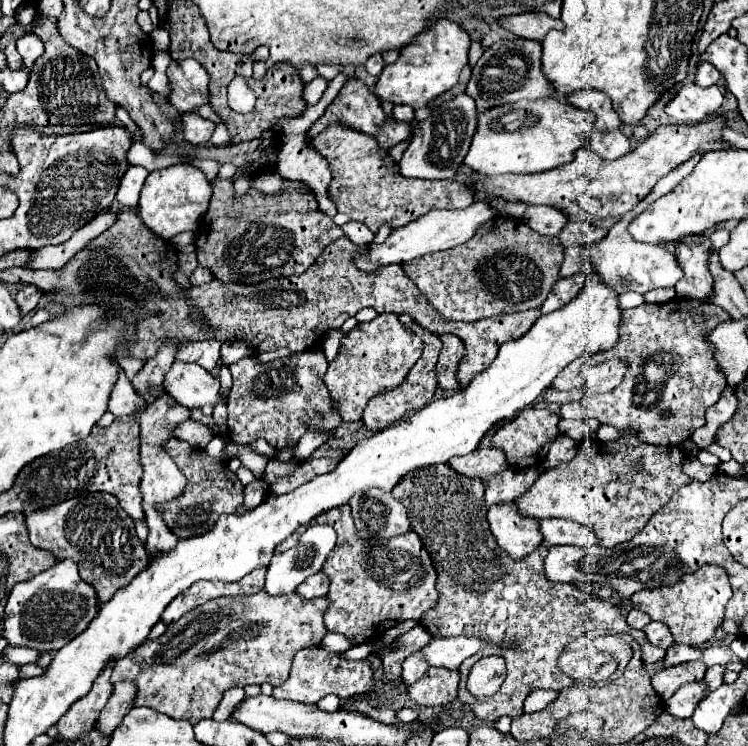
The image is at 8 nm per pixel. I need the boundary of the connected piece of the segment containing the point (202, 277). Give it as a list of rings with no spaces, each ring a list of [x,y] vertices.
[[[201,265],[191,275],[191,285],[195,285],[195,287],[199,287],[203,283],[209,283],[209,281],[211,281],[211,273],[205,267],[201,267]]]

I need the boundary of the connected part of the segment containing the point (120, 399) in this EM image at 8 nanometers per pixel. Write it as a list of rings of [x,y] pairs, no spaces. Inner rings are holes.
[[[119,373],[115,391],[111,393],[111,401],[109,401],[109,411],[115,417],[121,415],[133,415],[135,409],[143,411],[143,407],[147,407],[147,403],[135,393],[131,381],[125,377],[125,373]]]

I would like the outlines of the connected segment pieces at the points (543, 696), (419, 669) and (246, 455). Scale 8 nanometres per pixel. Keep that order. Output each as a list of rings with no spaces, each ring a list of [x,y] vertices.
[[[541,689],[541,691],[533,691],[527,695],[525,699],[525,709],[527,713],[535,713],[535,711],[541,711],[543,707],[547,707],[553,699],[557,697],[557,691],[551,691],[551,689]]]
[[[413,653],[403,661],[403,673],[401,673],[401,683],[403,685],[413,685],[417,679],[421,679],[427,673],[427,663],[421,655]]]
[[[229,441],[227,453],[235,453],[235,451],[241,451],[241,463],[247,465],[247,469],[251,469],[257,479],[263,479],[263,471],[265,471],[265,465],[267,465],[269,459],[255,453],[255,451],[251,451],[249,445],[237,445],[237,443]]]

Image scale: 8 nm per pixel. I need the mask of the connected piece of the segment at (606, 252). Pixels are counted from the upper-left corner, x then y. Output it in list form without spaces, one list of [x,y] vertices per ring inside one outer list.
[[[695,153],[689,161],[685,161],[683,165],[675,167],[668,175],[661,178],[654,189],[648,195],[645,195],[631,211],[627,211],[607,233],[607,237],[603,237],[599,243],[593,243],[589,245],[589,265],[593,267],[595,275],[601,279],[603,285],[607,285],[609,289],[613,289],[615,293],[625,293],[625,291],[635,291],[635,293],[641,293],[645,295],[647,291],[651,289],[657,289],[657,287],[673,287],[679,277],[681,277],[681,267],[677,265],[675,261],[675,255],[673,251],[669,251],[667,247],[661,247],[661,245],[645,245],[645,243],[639,243],[635,241],[629,231],[627,231],[627,225],[649,205],[659,197],[669,193],[673,190],[673,187],[677,187],[681,183],[683,177],[687,177],[691,173],[691,169],[695,167],[695,163],[701,159],[701,153]]]

